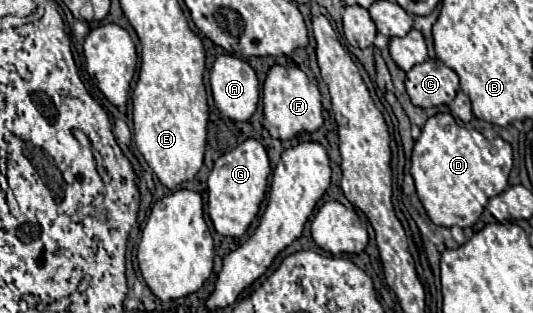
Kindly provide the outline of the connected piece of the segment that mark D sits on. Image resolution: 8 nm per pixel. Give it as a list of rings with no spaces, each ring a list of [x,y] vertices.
[[[435,114],[425,122],[425,126],[421,128],[421,136],[413,146],[413,156],[411,156],[411,176],[415,180],[419,200],[425,206],[431,222],[445,228],[475,226],[487,202],[499,196],[507,188],[507,178],[511,168],[513,168],[511,144],[507,144],[501,138],[487,140],[481,132],[467,130],[467,126],[455,122],[451,114]]]

